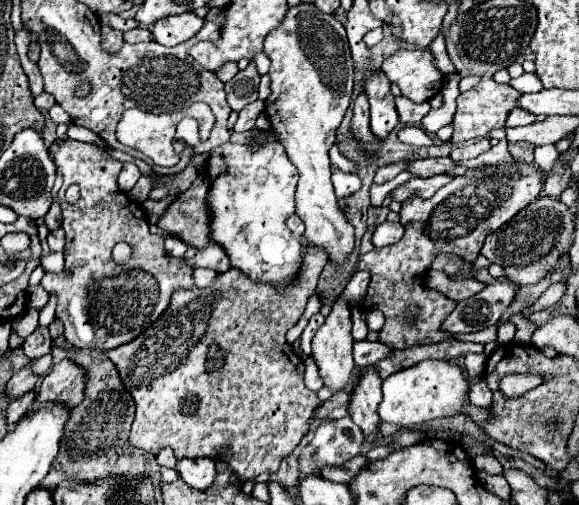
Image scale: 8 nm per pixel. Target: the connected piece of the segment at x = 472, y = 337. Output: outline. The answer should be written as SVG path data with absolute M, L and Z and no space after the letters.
M483 329L483 331L479 331L479 333L469 333L469 335L463 335L463 337L459 337L461 341L473 341L473 343L483 343L483 345L487 345L487 343L493 343L495 339L497 339L497 329Z

